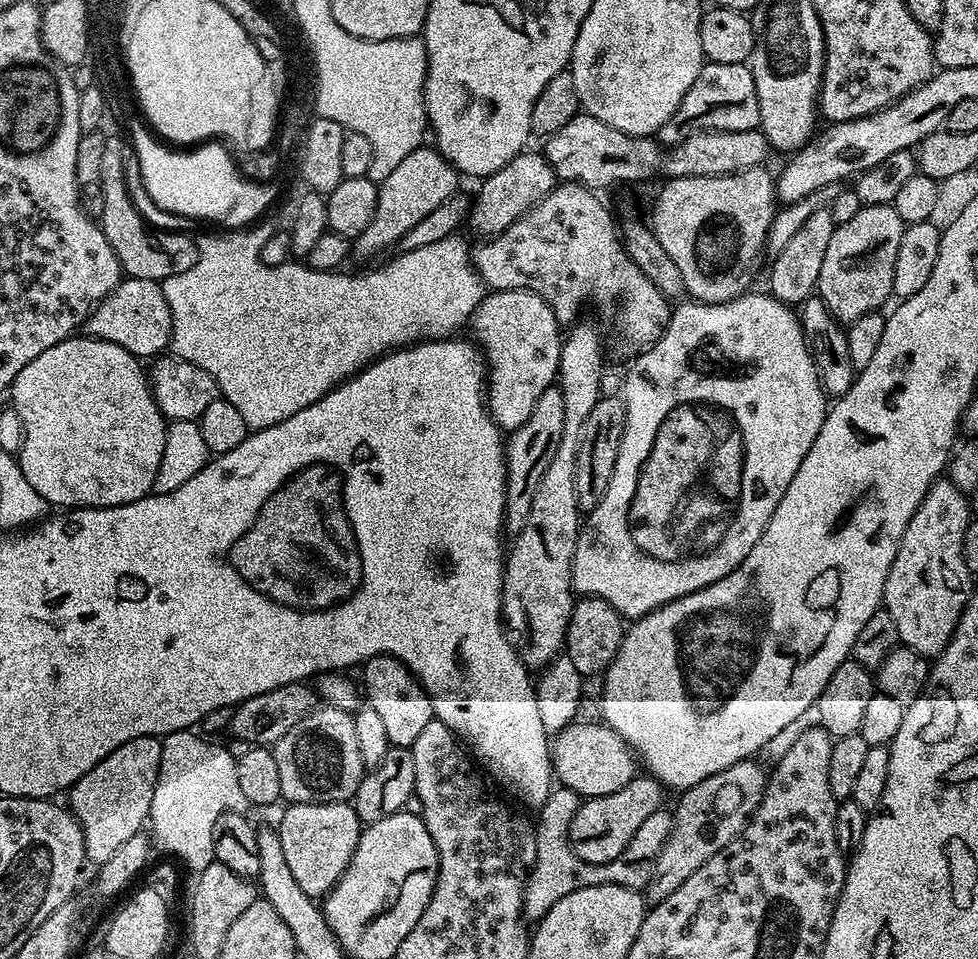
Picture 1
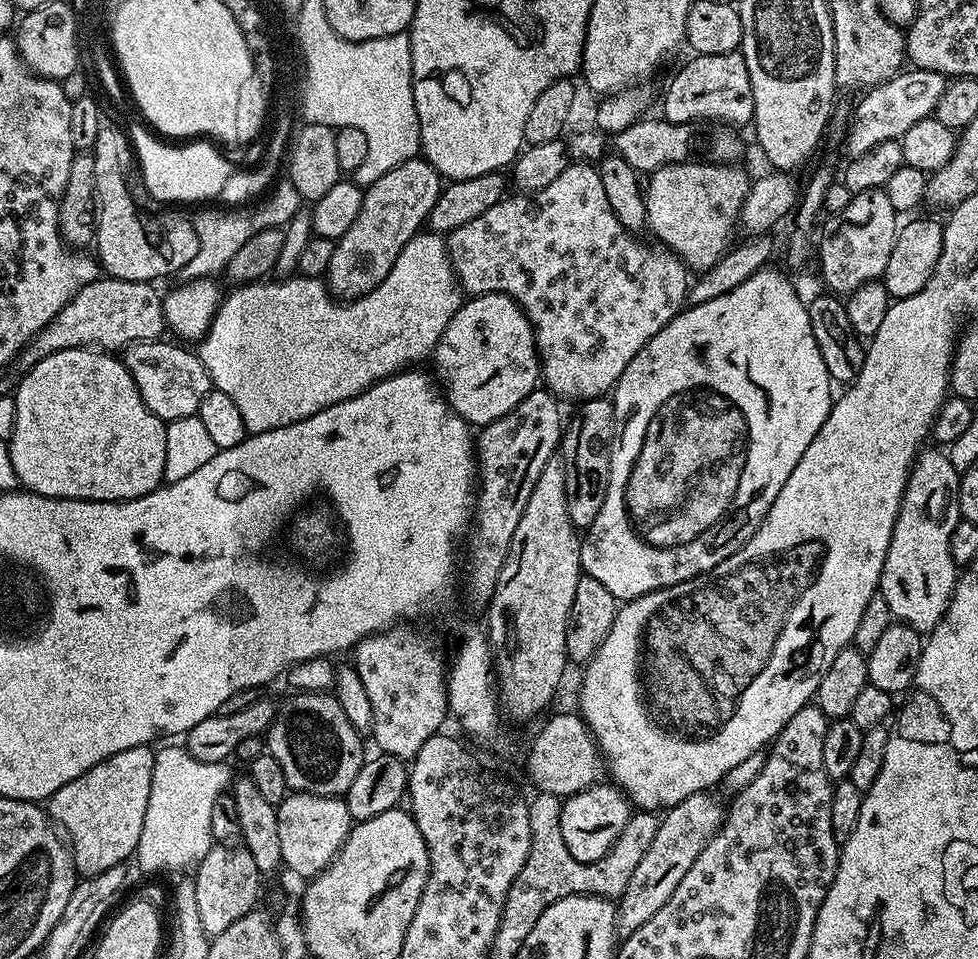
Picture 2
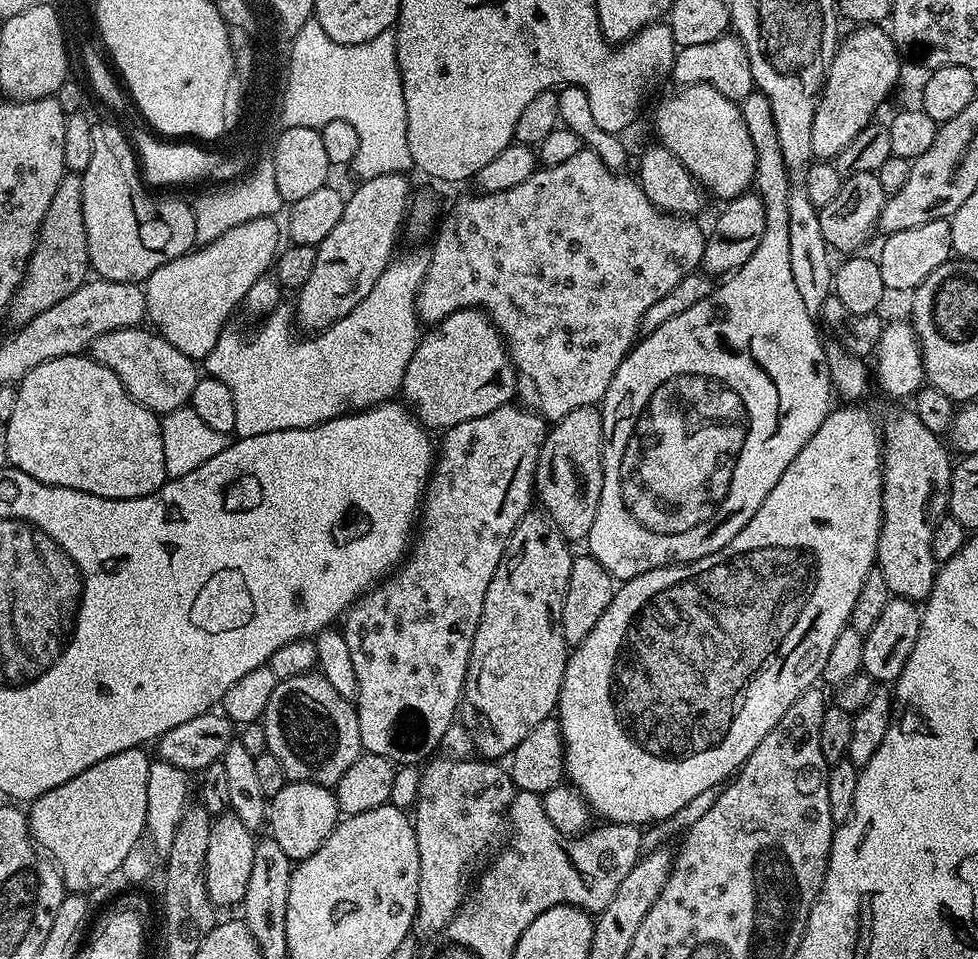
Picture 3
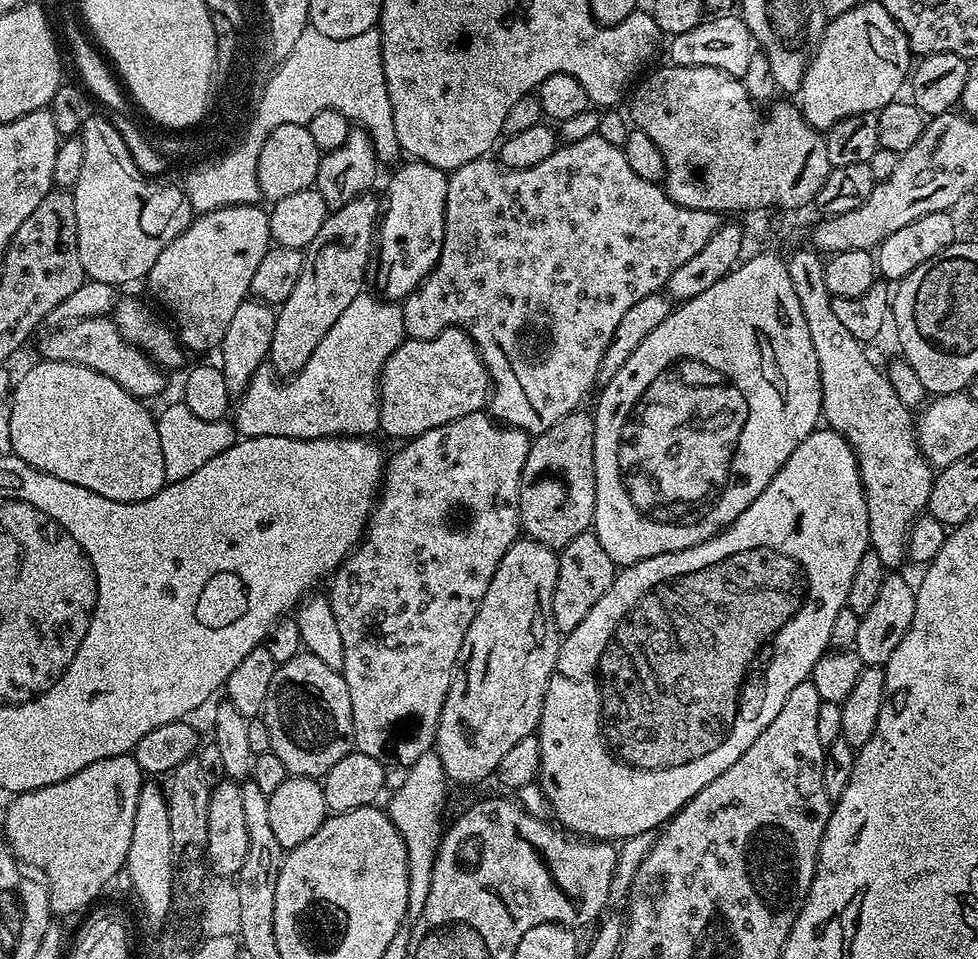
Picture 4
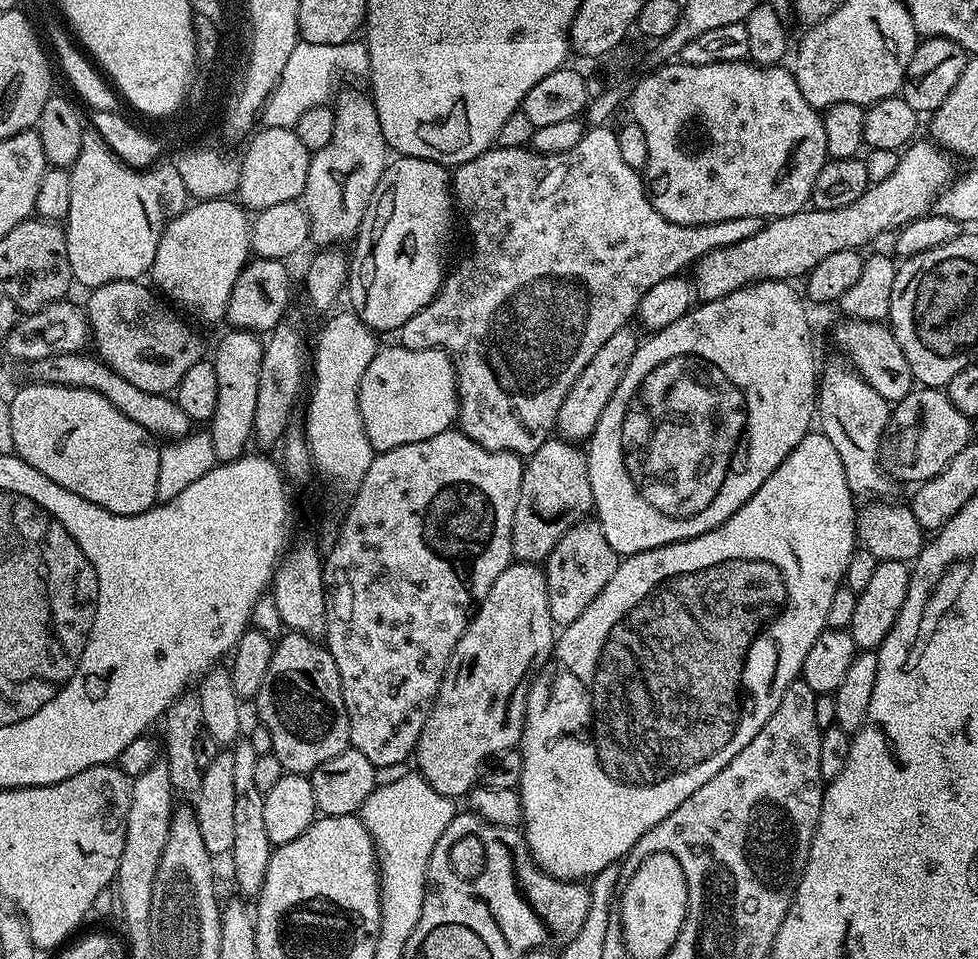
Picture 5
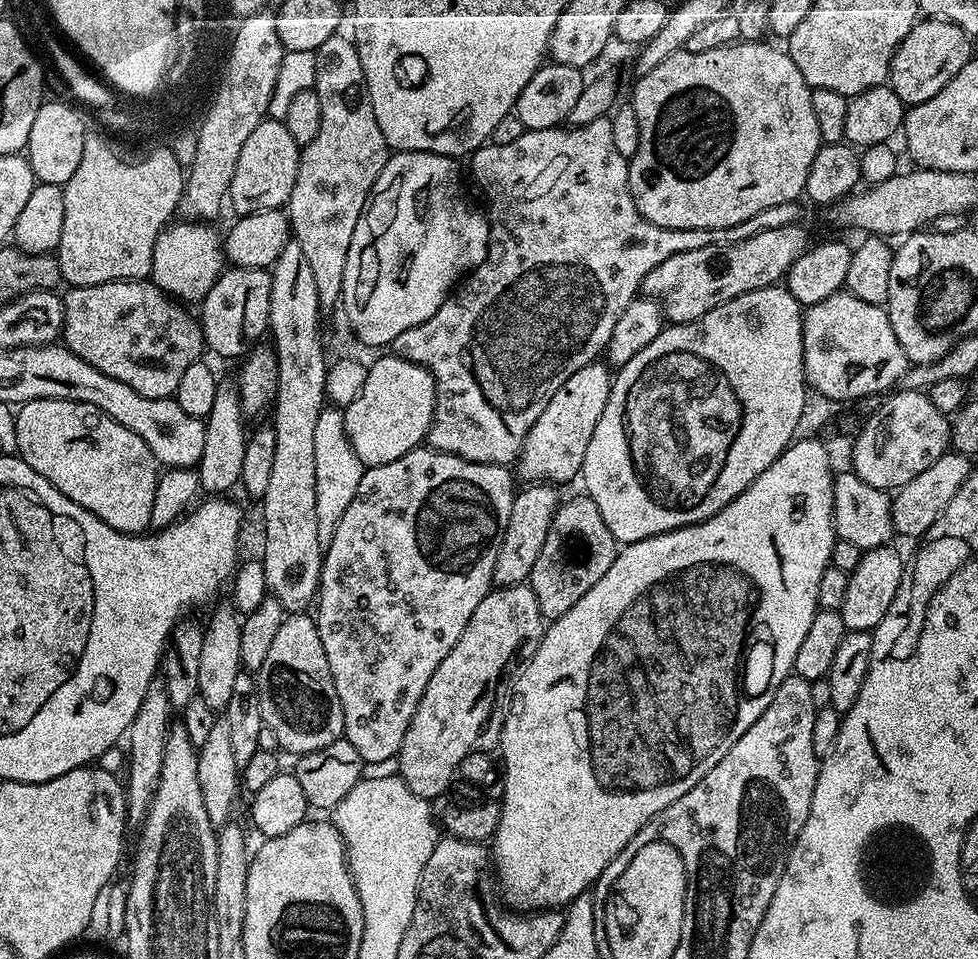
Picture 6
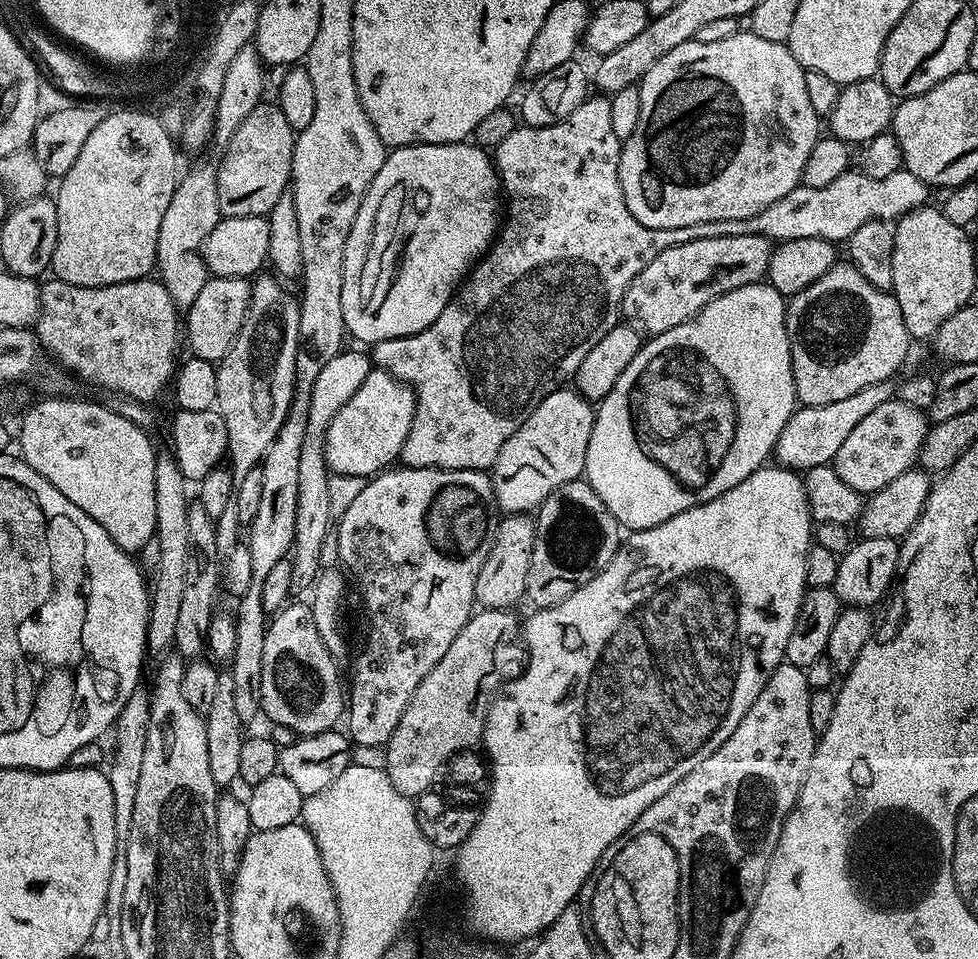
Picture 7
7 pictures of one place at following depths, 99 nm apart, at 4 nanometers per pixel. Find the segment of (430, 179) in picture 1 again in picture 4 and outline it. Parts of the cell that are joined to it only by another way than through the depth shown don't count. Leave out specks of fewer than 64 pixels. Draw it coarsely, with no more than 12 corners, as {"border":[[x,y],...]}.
{"border":[[381,201],[329,211],[276,313],[267,363],[301,372],[365,291]]}

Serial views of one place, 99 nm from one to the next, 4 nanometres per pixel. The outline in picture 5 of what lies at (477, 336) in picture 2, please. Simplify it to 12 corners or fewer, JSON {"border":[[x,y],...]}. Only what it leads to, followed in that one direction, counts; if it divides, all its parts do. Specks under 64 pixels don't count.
{"border":[[381,347],[360,383],[377,453],[449,431],[443,348]]}

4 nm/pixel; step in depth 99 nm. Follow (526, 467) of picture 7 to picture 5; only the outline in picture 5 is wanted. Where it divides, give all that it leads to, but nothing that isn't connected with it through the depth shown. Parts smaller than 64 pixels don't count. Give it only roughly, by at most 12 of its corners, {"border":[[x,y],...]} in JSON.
{"border":[[625,326],[586,362],[555,427],[584,442],[638,347]]}

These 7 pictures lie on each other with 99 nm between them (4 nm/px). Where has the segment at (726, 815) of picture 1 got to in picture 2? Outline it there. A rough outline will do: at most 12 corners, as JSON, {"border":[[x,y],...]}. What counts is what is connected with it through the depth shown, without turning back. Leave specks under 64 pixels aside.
{"border":[[690,794],[660,825],[616,904],[616,935],[650,922],[724,824]]}

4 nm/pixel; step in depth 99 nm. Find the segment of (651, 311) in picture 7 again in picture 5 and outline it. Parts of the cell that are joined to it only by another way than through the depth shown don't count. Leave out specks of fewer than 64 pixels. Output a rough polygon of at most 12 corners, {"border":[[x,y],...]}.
{"border":[[931,139],[838,210],[769,219],[694,265],[695,295],[720,300],[795,281],[929,215],[954,179]]}

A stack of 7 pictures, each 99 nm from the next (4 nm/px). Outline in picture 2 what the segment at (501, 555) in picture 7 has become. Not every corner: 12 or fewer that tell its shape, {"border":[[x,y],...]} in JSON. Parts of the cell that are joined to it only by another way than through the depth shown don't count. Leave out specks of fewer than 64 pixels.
{"border":[[611,399],[585,400],[562,432],[566,506],[598,518],[614,439]]}

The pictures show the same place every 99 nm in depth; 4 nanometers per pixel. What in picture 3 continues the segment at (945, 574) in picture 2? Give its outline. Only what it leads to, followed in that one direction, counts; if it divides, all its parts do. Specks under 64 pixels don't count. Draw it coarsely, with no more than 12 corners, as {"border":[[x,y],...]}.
{"border":[[915,411],[883,421],[875,567],[927,600],[954,460]]}

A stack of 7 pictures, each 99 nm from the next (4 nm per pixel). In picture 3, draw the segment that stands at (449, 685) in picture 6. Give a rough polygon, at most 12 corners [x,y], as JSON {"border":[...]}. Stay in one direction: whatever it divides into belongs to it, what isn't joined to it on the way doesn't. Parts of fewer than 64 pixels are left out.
{"border":[[547,515],[490,578],[459,715],[493,762],[556,712],[574,559]]}

